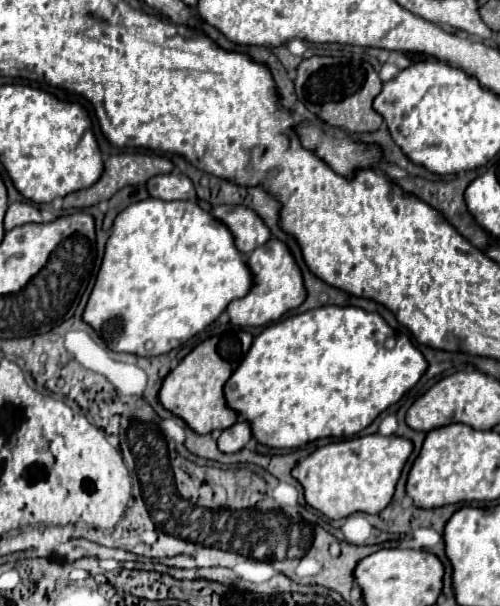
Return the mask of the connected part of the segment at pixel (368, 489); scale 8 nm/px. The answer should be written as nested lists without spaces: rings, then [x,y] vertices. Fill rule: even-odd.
[[[363,435],[345,441],[335,441],[319,447],[307,459],[299,461],[293,477],[305,489],[305,501],[327,515],[329,519],[343,519],[351,513],[379,513],[393,499],[395,485],[407,459],[413,453],[413,443],[397,435]]]

